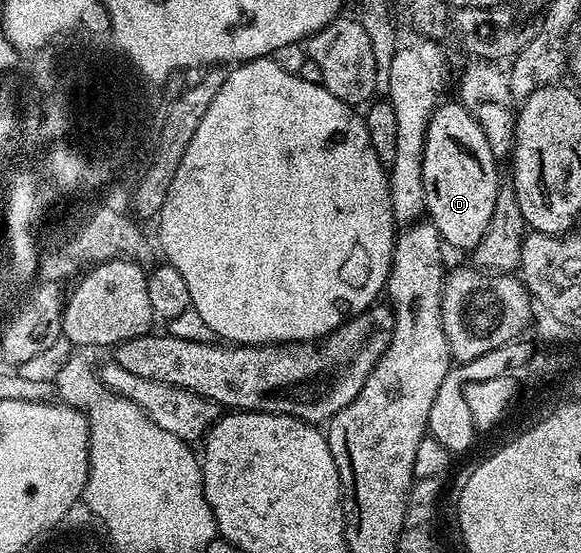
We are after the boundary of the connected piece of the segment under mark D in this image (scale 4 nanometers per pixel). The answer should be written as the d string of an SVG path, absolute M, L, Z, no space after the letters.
M460 100L438 104L430 115L423 143L422 181L424 212L446 246L472 251L484 238L499 188L498 160L487 147L487 135Z

